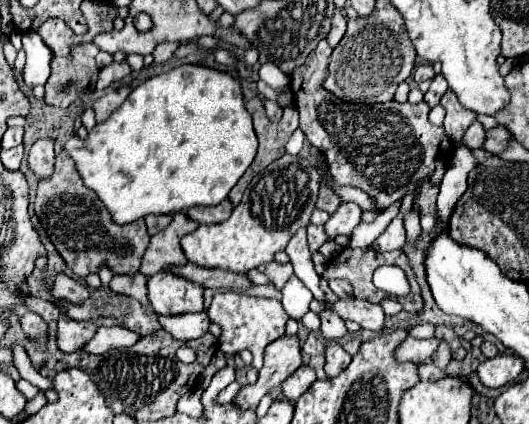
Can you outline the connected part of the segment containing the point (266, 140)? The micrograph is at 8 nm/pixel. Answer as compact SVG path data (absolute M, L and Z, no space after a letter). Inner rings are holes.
M247 100L245 106L253 116L255 134L259 140L259 150L257 150L255 160L247 168L247 172L239 178L239 182L229 192L229 198L235 206L241 202L241 196L243 196L245 188L249 186L249 182L253 180L253 176L259 174L263 168L267 168L273 160L277 160L285 154L285 144L291 138L291 134L295 132L295 128L299 126L299 114L293 104L283 108L283 116L279 122L271 122L267 118L261 100Z

